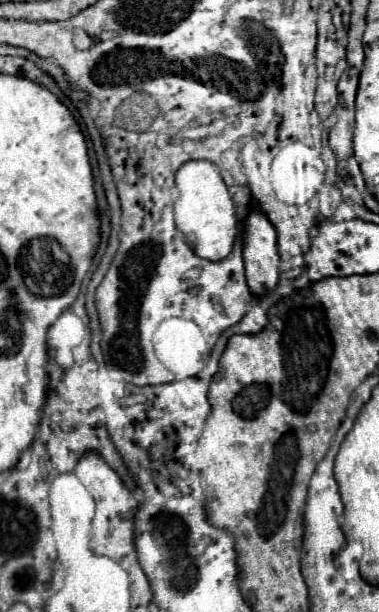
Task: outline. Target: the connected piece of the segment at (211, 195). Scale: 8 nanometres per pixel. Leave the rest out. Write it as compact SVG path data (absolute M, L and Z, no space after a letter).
M207 160L185 162L175 174L175 184L179 188L179 198L173 206L175 224L183 234L185 242L195 250L197 256L205 260L219 262L227 258L237 238L237 218L235 204L219 174L219 168Z

